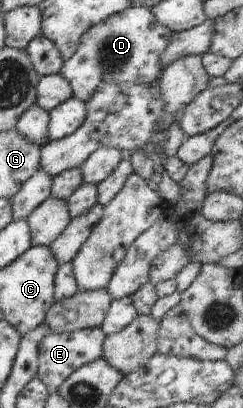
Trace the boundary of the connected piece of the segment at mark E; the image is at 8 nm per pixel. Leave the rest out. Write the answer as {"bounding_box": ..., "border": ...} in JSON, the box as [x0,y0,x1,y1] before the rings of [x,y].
{"bounding_box":[36,327,106,391],"border":[[[100,327],[80,329],[72,332],[49,333],[39,343],[36,377],[43,380],[51,391],[56,390],[77,369],[81,369],[81,367],[103,358],[105,337],[106,335]]]}

